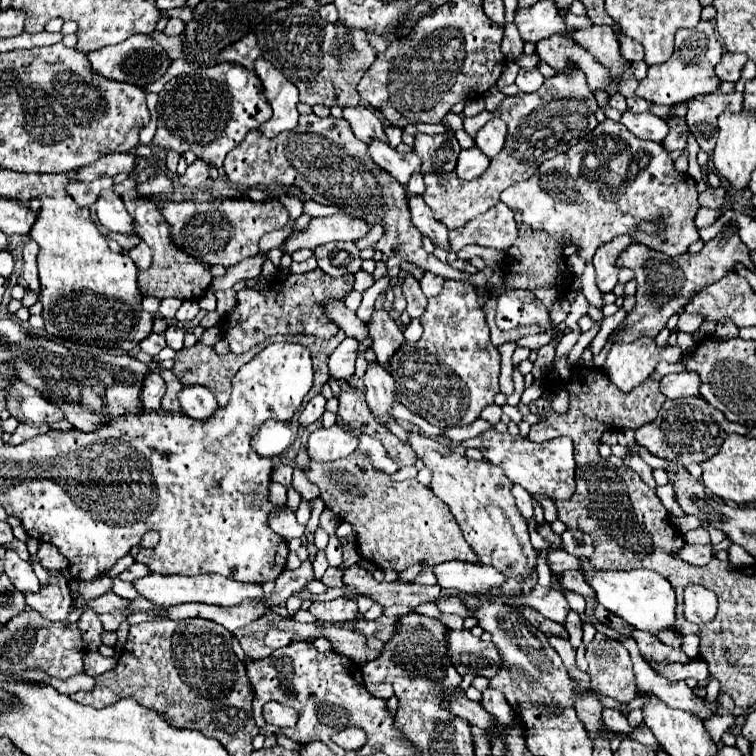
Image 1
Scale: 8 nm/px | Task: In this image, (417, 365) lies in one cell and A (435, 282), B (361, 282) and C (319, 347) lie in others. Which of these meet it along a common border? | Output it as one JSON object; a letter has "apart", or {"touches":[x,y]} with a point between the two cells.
{"A":{"touches":[439,292]},"B":"apart","C":"apart"}

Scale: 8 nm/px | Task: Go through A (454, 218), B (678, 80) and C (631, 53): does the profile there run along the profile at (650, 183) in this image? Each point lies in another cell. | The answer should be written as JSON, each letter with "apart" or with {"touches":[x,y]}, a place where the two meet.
{"A":{"touches":[549,159]},"B":"apart","C":"apart"}

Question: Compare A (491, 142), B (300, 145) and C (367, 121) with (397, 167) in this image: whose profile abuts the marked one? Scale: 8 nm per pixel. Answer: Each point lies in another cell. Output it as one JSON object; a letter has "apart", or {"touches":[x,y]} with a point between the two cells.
{"A":"apart","B":{"touches":[383,168]},"C":{"touches":[378,141]}}

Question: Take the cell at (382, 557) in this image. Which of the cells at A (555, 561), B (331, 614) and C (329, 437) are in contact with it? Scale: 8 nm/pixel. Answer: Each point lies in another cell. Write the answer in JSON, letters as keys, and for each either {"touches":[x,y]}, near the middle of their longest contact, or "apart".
{"A":"apart","B":"apart","C":{"touches":[336,459]}}

